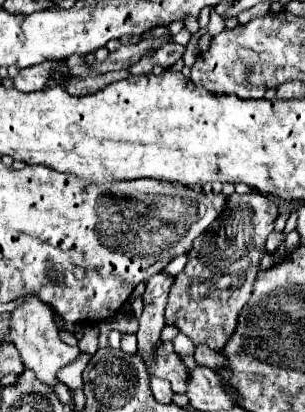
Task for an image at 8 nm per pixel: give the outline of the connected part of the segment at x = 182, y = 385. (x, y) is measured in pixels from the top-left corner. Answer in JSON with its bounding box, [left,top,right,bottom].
[149,341,189,393]

